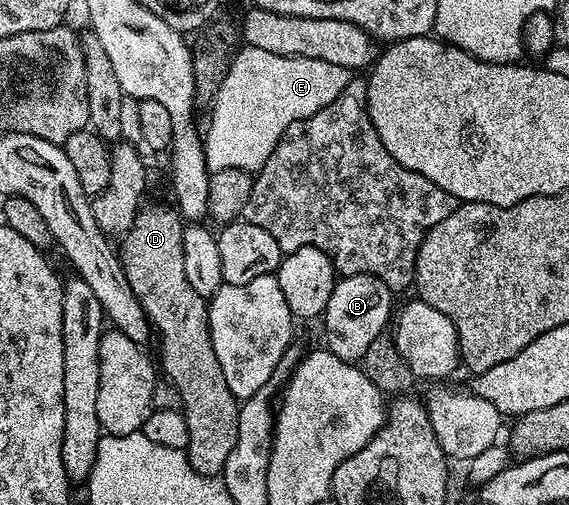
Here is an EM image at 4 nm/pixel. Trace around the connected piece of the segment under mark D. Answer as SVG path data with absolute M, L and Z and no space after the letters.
M145 204L137 213L130 231L119 242L118 252L126 279L130 279L130 287L148 316L151 328L164 336L158 369L182 397L186 427L190 427L186 450L189 463L194 471L214 477L223 474L226 459L238 440L240 407L226 384L226 375L222 375L218 355L214 355L208 326L208 301L198 295L186 279L182 259L185 222L179 212L168 205Z

